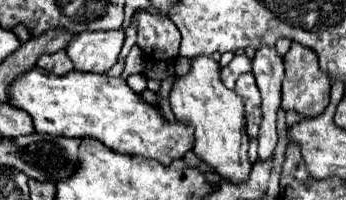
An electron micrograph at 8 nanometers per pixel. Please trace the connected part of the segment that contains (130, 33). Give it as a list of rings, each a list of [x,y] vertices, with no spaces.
[[[131,18],[131,24],[129,24],[127,32],[125,32],[125,44],[123,44],[123,50],[121,50],[121,54],[119,54],[119,60],[125,60],[125,58],[127,58],[129,50],[131,50],[133,44],[135,44],[135,38],[137,38],[137,32],[135,32],[135,18]]]

